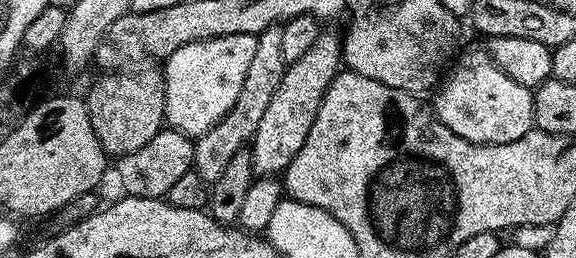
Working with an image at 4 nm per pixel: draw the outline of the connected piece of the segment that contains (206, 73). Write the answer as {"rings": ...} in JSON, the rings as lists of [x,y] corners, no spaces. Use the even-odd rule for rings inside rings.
{"rings":[[[226,34],[222,38],[210,38],[202,42],[190,42],[190,46],[182,46],[174,50],[162,64],[164,78],[164,119],[176,131],[189,138],[208,132],[224,117],[226,110],[234,106],[234,98],[238,98],[238,90],[242,90],[242,82],[246,79],[246,69],[254,59],[256,36],[250,34]]]}

